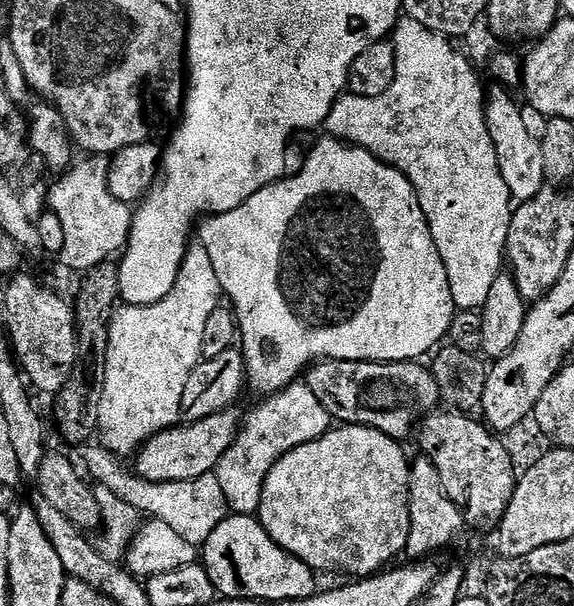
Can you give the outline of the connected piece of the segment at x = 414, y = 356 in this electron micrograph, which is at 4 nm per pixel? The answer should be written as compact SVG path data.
M326 138L311 153L308 154L307 160L302 161L301 167L294 174L288 175L286 178L278 180L275 184L269 184L266 188L262 188L257 194L253 194L244 204L237 206L237 210L229 210L228 212L220 212L218 216L208 216L198 225L197 236L209 252L210 261L213 262L213 269L217 272L217 278L220 279L222 295L229 301L230 307L234 311L235 322L238 327L238 339L241 341L241 351L243 353L243 361L247 367L246 387L251 388L255 392L260 392L260 397L266 398L274 396L289 384L294 384L306 373L307 369L312 367L316 362L325 360L382 360L390 362L393 360L409 360L418 361L419 356L423 356L427 351L438 349L444 343L445 337L451 331L451 323L454 321L457 309L453 302L453 294L449 290L449 274L445 274L445 262L441 262L441 254L437 254L437 242L433 242L433 234L427 225L425 214L421 210L421 202L419 196L413 190L413 186L405 177L403 177L397 169L392 168L390 164L385 164L379 160L372 152L367 152L363 148L356 148L350 144L345 144L341 140L334 138Z

